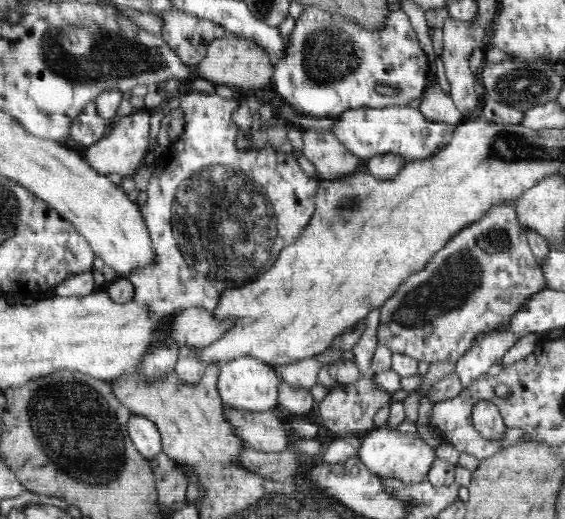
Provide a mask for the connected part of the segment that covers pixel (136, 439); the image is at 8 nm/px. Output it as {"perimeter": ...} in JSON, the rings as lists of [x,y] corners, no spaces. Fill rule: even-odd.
{"perimeter":[[[131,414],[127,423],[127,432],[130,434],[135,449],[146,460],[151,460],[162,452],[158,428],[146,417]]]}

